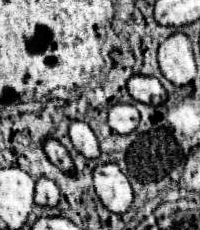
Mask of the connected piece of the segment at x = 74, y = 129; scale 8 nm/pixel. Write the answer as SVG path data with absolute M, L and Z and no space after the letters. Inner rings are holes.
M73 120L69 124L69 136L73 146L85 156L85 158L97 158L99 156L99 144L95 134L91 132L89 124L85 124L83 120Z

